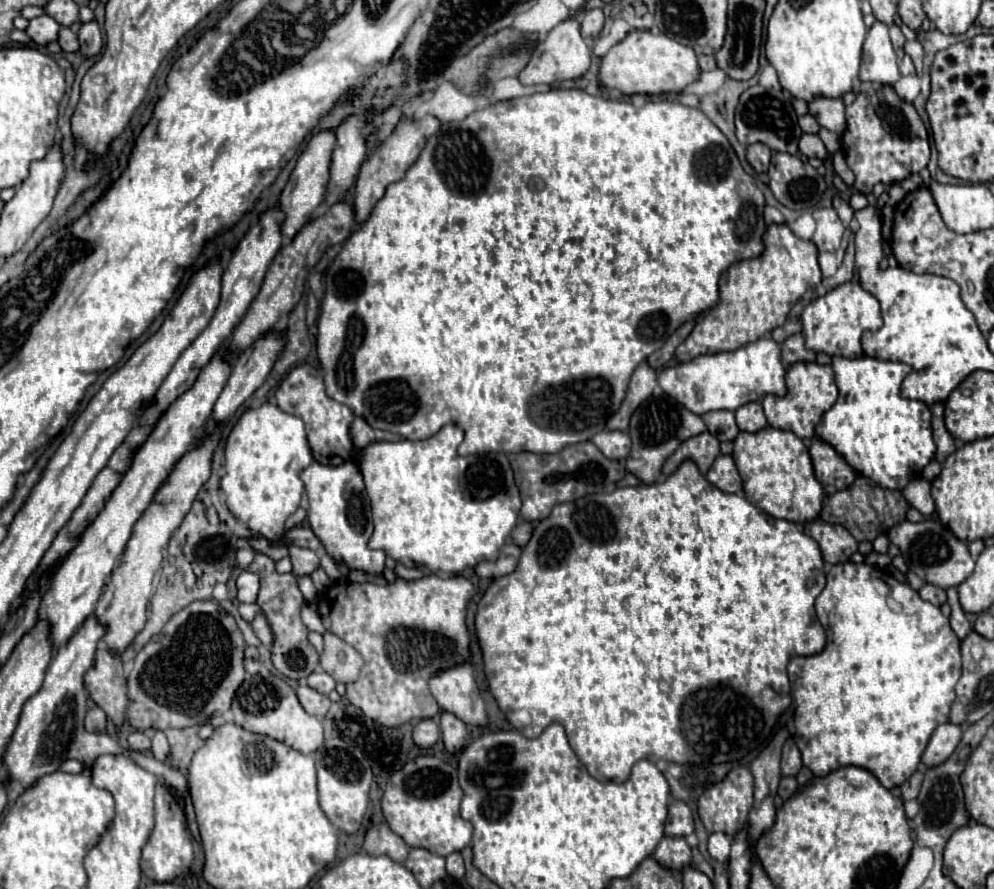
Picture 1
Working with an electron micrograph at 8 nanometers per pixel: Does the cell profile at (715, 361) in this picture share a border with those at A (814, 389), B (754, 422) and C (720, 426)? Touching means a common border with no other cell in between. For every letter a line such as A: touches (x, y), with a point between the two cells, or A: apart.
A: touches (776, 395)
B: touches (748, 402)
C: touches (717, 409)

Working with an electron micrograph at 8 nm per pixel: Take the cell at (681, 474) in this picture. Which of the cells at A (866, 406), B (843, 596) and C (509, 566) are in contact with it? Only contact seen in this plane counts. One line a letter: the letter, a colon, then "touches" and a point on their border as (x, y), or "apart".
A: apart
B: touches (824, 632)
C: touches (514, 569)

